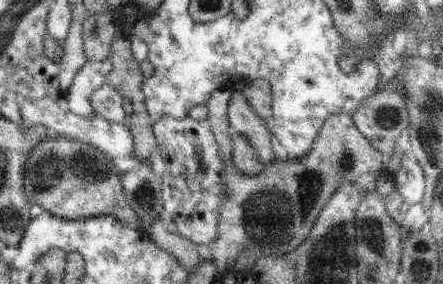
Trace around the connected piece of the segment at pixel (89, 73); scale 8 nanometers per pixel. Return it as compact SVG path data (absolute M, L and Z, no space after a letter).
M87 63L66 94L69 109L81 117L95 117L95 108L91 106L90 98L103 83L106 83L106 77L99 73L97 66Z

